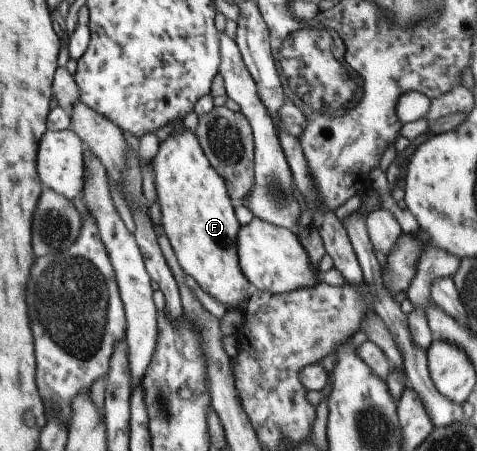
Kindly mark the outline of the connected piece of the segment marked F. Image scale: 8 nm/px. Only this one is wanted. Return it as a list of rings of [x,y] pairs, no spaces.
[[[186,129],[175,137],[168,136],[163,143],[159,143],[158,151],[152,159],[155,177],[155,192],[160,205],[161,228],[164,230],[174,255],[186,275],[190,275],[198,287],[224,305],[244,310],[249,298],[251,286],[240,269],[237,258],[236,234],[239,228],[234,215],[233,204],[226,191],[223,179],[208,163],[206,156],[198,145],[196,136]]]

